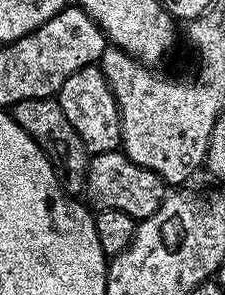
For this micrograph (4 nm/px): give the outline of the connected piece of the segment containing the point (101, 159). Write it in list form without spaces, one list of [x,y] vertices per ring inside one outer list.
[[[114,149],[108,153],[94,154],[87,163],[87,187],[85,197],[96,210],[112,209],[125,211],[125,215],[135,218],[136,222],[145,220],[157,207],[161,207],[163,198],[169,192],[168,186],[149,167],[133,163],[126,153]]]

